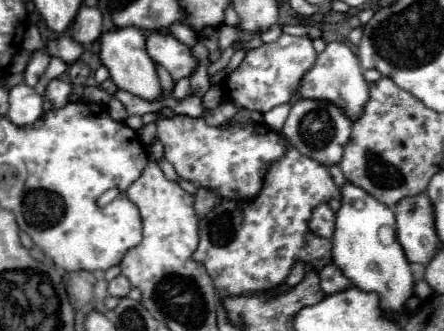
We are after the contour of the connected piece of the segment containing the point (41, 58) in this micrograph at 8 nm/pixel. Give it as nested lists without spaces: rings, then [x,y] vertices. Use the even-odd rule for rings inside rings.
[[[37,50],[37,52],[33,54],[33,58],[29,60],[29,64],[27,64],[25,72],[23,72],[23,78],[25,78],[25,82],[27,82],[29,86],[35,86],[37,80],[41,78],[41,74],[47,70],[49,58],[51,58],[51,56],[49,56],[45,50]]]

